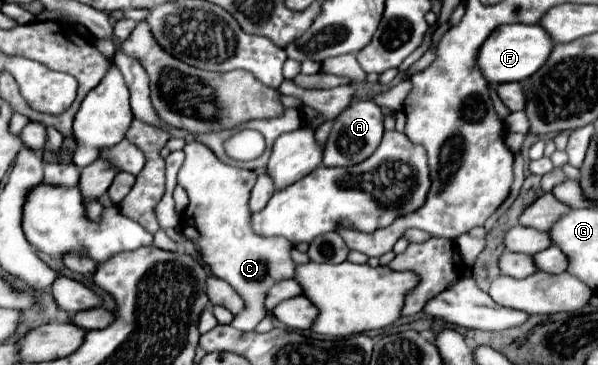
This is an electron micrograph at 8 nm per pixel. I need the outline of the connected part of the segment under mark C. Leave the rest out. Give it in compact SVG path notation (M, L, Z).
M188 141L184 153L186 159L178 171L178 185L186 189L190 205L182 213L182 233L198 243L202 261L210 267L212 275L228 281L246 301L244 311L234 317L232 325L240 331L252 331L266 315L266 289L278 281L294 277L294 261L290 259L292 243L284 237L262 237L252 233L254 229L248 213L250 191L256 183L256 175L252 171L224 165L198 141Z

